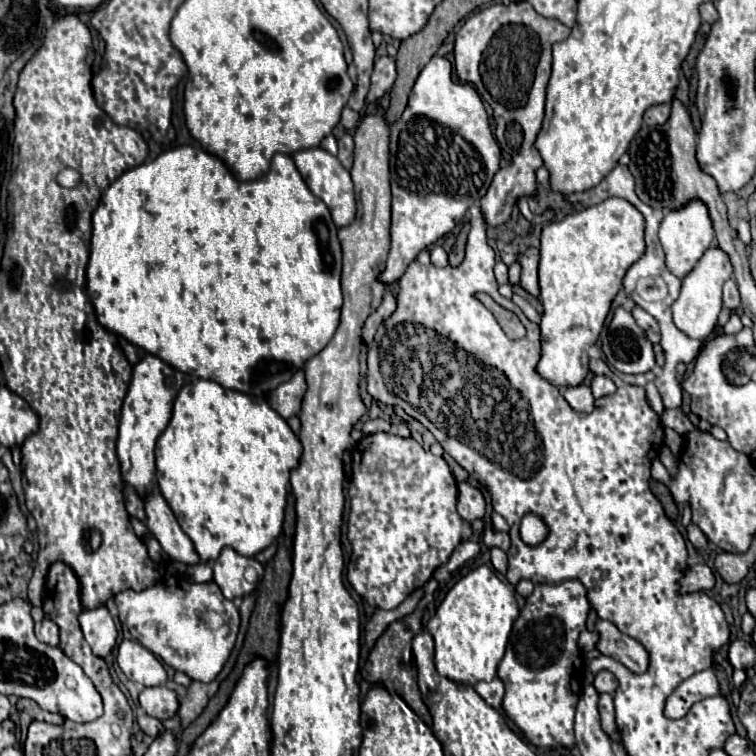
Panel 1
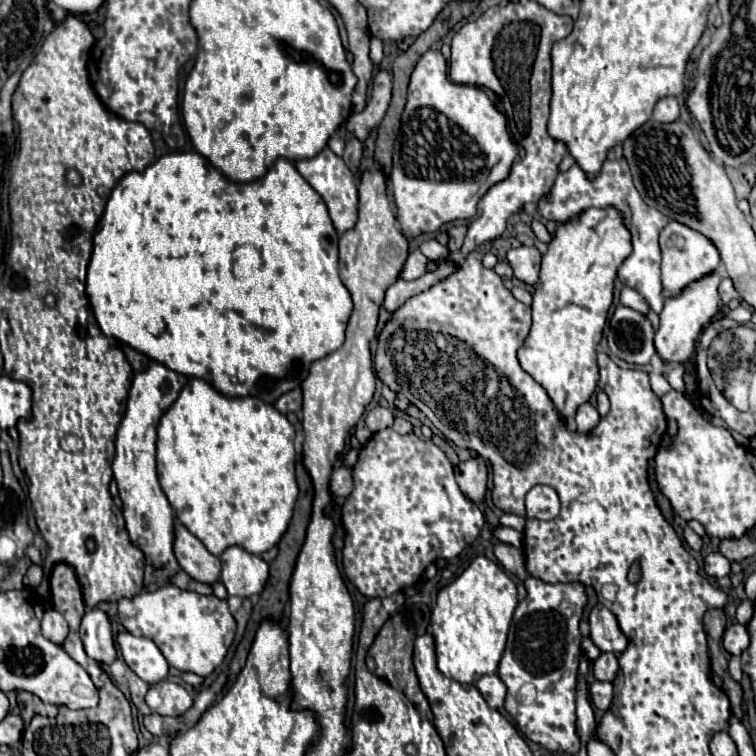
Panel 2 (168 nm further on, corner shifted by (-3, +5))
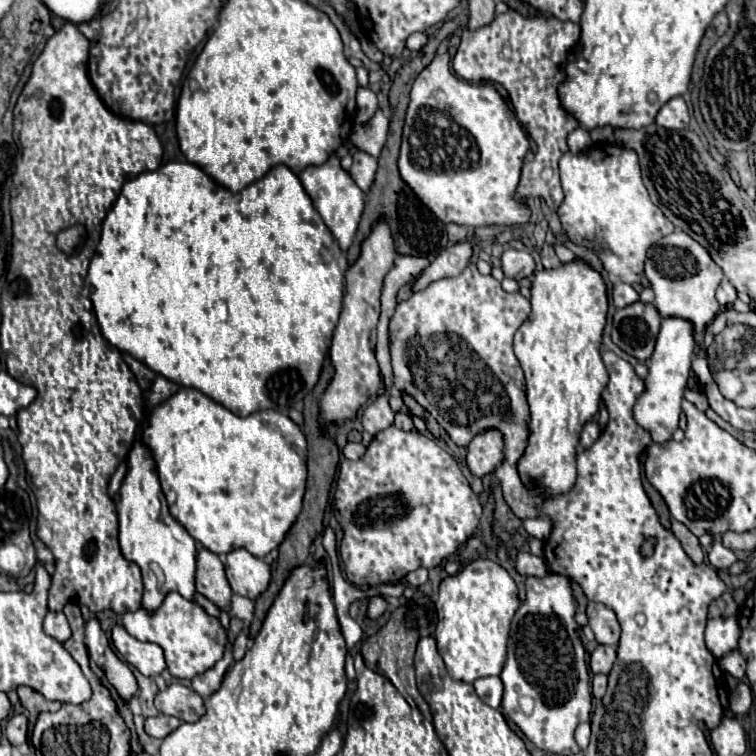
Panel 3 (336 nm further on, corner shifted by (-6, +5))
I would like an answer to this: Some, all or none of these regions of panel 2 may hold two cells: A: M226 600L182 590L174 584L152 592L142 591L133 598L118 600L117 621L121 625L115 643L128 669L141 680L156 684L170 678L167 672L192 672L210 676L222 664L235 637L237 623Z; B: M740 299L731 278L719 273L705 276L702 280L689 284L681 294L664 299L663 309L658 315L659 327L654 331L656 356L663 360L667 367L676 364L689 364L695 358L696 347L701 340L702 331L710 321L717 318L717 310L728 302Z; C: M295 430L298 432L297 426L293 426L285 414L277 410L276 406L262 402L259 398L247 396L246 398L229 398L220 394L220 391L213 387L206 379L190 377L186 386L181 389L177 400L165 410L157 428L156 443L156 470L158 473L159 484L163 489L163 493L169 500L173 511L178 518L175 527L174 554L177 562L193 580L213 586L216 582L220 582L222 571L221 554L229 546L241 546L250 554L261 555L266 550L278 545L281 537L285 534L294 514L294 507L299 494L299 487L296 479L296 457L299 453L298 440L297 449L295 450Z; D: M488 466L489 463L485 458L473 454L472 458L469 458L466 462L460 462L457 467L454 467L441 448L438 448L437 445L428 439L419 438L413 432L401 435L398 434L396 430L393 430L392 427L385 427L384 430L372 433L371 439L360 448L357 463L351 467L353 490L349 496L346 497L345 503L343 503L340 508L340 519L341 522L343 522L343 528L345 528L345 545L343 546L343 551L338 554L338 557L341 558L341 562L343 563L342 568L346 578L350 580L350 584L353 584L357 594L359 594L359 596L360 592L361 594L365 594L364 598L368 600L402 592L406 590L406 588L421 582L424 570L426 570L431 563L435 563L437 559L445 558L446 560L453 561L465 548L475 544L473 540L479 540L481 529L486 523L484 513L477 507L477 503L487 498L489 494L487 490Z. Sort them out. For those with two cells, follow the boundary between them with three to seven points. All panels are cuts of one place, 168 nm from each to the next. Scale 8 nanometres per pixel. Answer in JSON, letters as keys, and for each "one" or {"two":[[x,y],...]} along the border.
{"A":{"two":[[121,628],[123,627],[135,635],[148,637],[162,654],[171,670]]},"B":{"two":[[722,276],[717,287],[721,306]]},"C":{"two":[[177,522],[184,525],[212,553],[219,557]]},"D":{"two":[[454,467],[453,473],[456,483],[476,503]]}}

